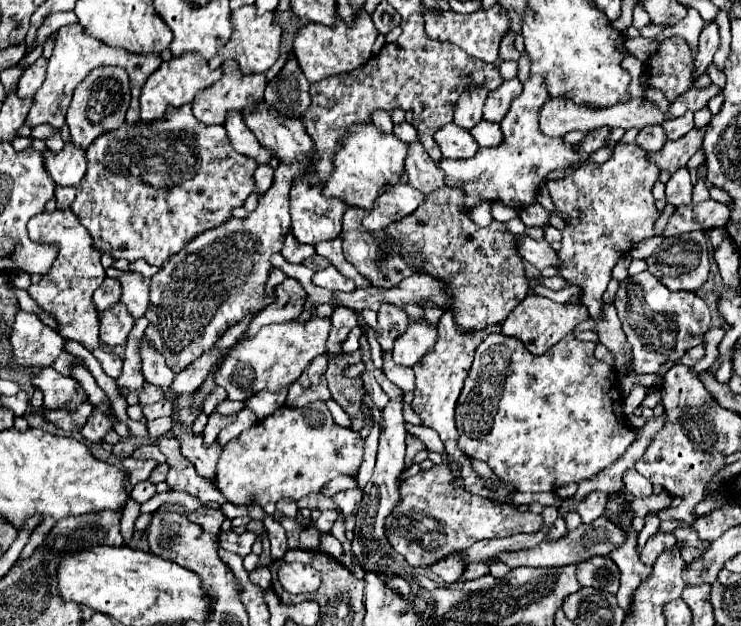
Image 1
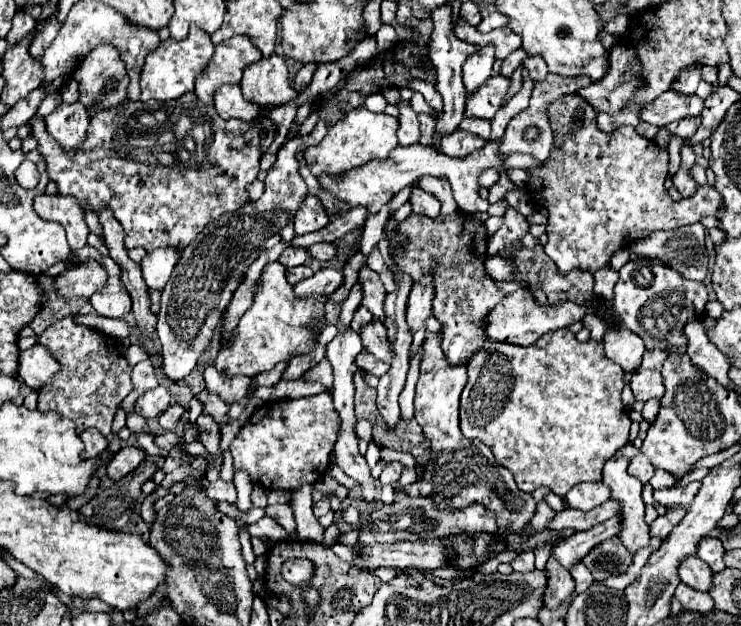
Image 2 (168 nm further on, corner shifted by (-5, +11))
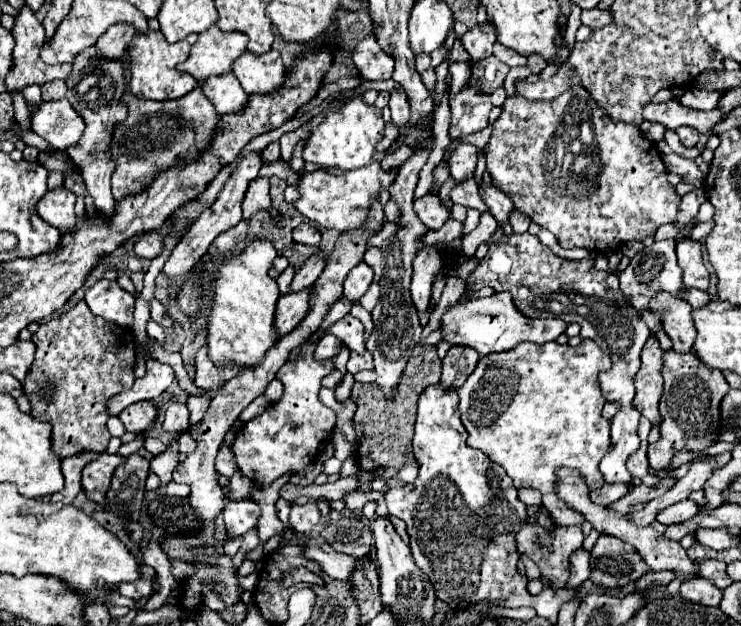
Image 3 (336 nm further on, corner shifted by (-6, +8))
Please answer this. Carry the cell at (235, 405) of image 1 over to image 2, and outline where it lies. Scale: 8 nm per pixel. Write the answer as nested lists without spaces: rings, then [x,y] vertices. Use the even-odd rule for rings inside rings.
[[[287,362],[277,364],[271,372],[259,374],[259,376],[255,376],[255,378],[251,378],[251,380],[255,380],[255,382],[257,382],[257,386],[273,386],[273,384],[277,384],[277,382],[281,380],[281,376],[283,376],[285,368],[287,368]]]

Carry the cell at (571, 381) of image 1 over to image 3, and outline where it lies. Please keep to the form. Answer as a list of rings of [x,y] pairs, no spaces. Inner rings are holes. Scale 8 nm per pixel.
[[[584,339],[578,347],[570,347],[568,343],[560,345],[556,341],[550,341],[550,343],[544,343],[544,345],[538,345],[538,343],[522,343],[520,347],[512,349],[512,351],[502,351],[502,353],[490,353],[486,357],[482,357],[476,365],[476,369],[472,371],[472,375],[466,379],[466,383],[458,389],[458,397],[460,397],[460,418],[466,431],[468,431],[468,445],[470,447],[476,447],[480,451],[484,451],[492,463],[498,463],[506,469],[508,477],[514,481],[514,485],[518,489],[538,489],[542,495],[548,495],[548,493],[556,493],[558,491],[558,469],[560,467],[570,467],[570,469],[576,469],[580,471],[584,483],[588,485],[588,489],[596,489],[596,487],[602,487],[604,485],[604,479],[598,471],[598,463],[600,459],[610,451],[610,419],[602,417],[602,407],[606,403],[604,395],[602,395],[602,389],[600,389],[600,381],[598,381],[598,373],[600,371],[608,371],[612,367],[612,359],[610,355],[606,355],[596,341],[592,339]]]

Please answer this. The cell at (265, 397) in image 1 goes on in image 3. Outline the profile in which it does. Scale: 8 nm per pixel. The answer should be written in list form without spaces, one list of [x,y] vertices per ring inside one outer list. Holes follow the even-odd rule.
[[[324,335],[320,339],[320,343],[316,343],[316,351],[314,351],[314,359],[330,359],[340,351],[340,341],[334,335]]]

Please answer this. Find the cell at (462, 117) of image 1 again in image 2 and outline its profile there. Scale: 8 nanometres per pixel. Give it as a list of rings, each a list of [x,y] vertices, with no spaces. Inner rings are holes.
[[[483,46],[477,52],[473,52],[463,64],[463,82],[465,82],[467,94],[473,94],[487,78],[491,78],[491,70],[495,62],[493,50],[495,48],[491,46]]]

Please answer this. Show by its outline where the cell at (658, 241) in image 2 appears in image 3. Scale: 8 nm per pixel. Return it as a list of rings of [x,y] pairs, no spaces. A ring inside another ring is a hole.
[[[680,239],[676,243],[676,255],[678,255],[678,263],[684,271],[684,285],[690,289],[708,289],[708,281],[710,275],[704,267],[702,261],[702,253],[700,253],[700,241],[694,239]]]

